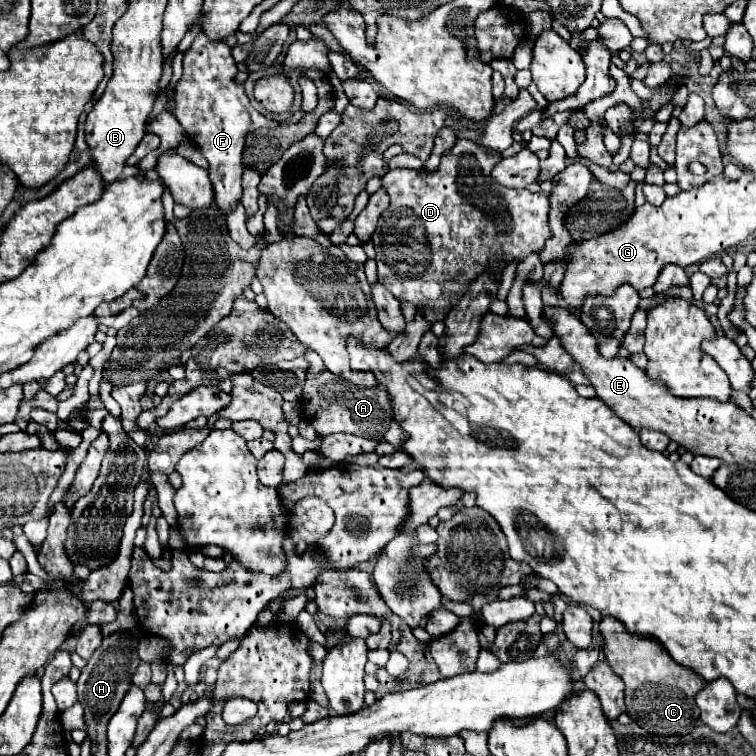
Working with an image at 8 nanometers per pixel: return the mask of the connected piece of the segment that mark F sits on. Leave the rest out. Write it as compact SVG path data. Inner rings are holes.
M204 32L200 36L204 40L194 40L184 54L184 74L176 82L170 110L190 140L202 150L202 156L208 160L216 204L228 212L242 196L242 152L248 132L258 128L274 128L278 122L262 116L250 106L244 86L234 80L238 68L232 58L232 48L224 40L208 40Z

